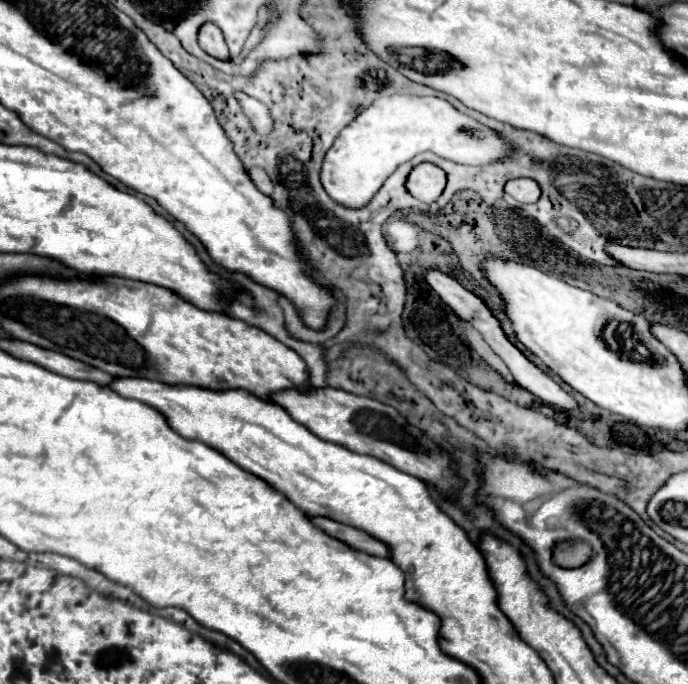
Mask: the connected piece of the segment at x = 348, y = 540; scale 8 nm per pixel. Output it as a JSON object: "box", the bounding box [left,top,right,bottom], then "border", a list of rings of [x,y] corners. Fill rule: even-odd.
{"box":[312,518,392,558],"border":[[[312,518],[312,522],[322,528],[326,534],[342,540],[344,544],[360,550],[360,552],[366,552],[366,554],[372,554],[372,556],[382,556],[382,558],[390,558],[392,552],[388,548],[388,544],[380,542],[378,538],[366,534],[364,530],[358,530],[358,528],[352,528],[348,524],[340,524],[336,520],[330,520],[330,518]]]}

